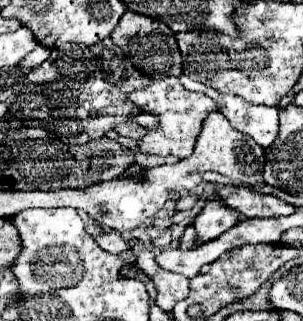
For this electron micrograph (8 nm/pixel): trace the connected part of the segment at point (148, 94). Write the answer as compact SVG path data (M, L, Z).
M176 76L162 78L162 80L152 80L146 88L130 92L128 100L134 102L140 110L158 118L158 126L156 128L146 128L144 140L136 140L138 150L142 154L154 154L154 156L170 156L170 154L176 156L176 158L190 156L206 116L210 112L218 110L218 106L206 94L186 90Z

